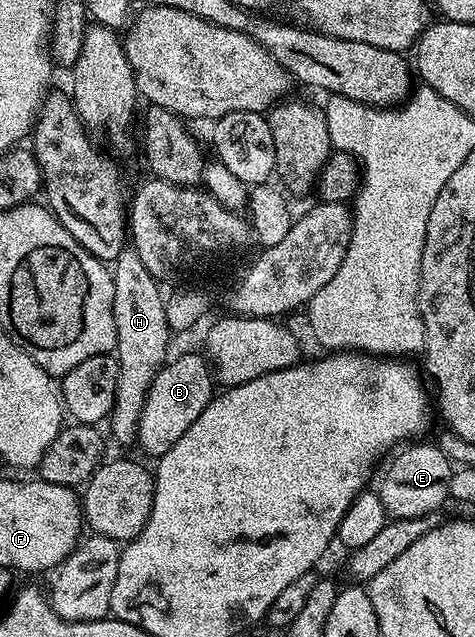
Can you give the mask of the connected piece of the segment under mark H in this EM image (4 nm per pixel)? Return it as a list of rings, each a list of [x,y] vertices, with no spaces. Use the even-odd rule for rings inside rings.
[[[132,248],[122,251],[114,260],[111,271],[115,290],[112,299],[117,342],[115,362],[119,366],[119,378],[116,379],[116,401],[107,417],[107,425],[109,424],[112,436],[119,443],[132,445],[136,441],[138,420],[150,384],[168,357],[167,344],[171,329],[165,296],[158,286],[160,283],[147,270],[147,266],[143,265],[143,260],[136,251]]]

